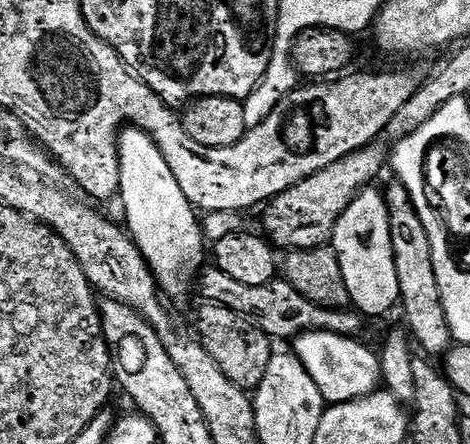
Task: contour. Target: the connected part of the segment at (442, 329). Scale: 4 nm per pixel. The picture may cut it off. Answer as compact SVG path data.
M392 182L389 188L383 189L384 201L388 207L388 217L390 218L390 242L394 246L394 270L398 274L398 290L400 298L398 301L399 307L404 307L404 318L408 322L410 336L413 341L429 357L443 357L448 349L453 347L454 341L452 331L446 322L446 313L442 306L441 291L438 288L437 275L434 274L434 261L431 254L431 246L429 235L426 234L426 227L422 224L419 218L418 210L415 209L414 202L411 200L411 194L406 190L406 186L399 182Z

